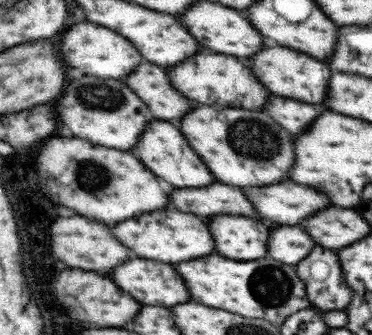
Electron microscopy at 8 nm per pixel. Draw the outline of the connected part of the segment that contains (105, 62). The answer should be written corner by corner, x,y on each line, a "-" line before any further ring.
77,23
69,27
59,39
59,55
61,61
73,69
81,69
83,75
93,75
99,79
117,79
127,75
139,61
139,53
123,39
121,35
115,35
113,31
107,31
105,27
99,25
89,25
89,23

